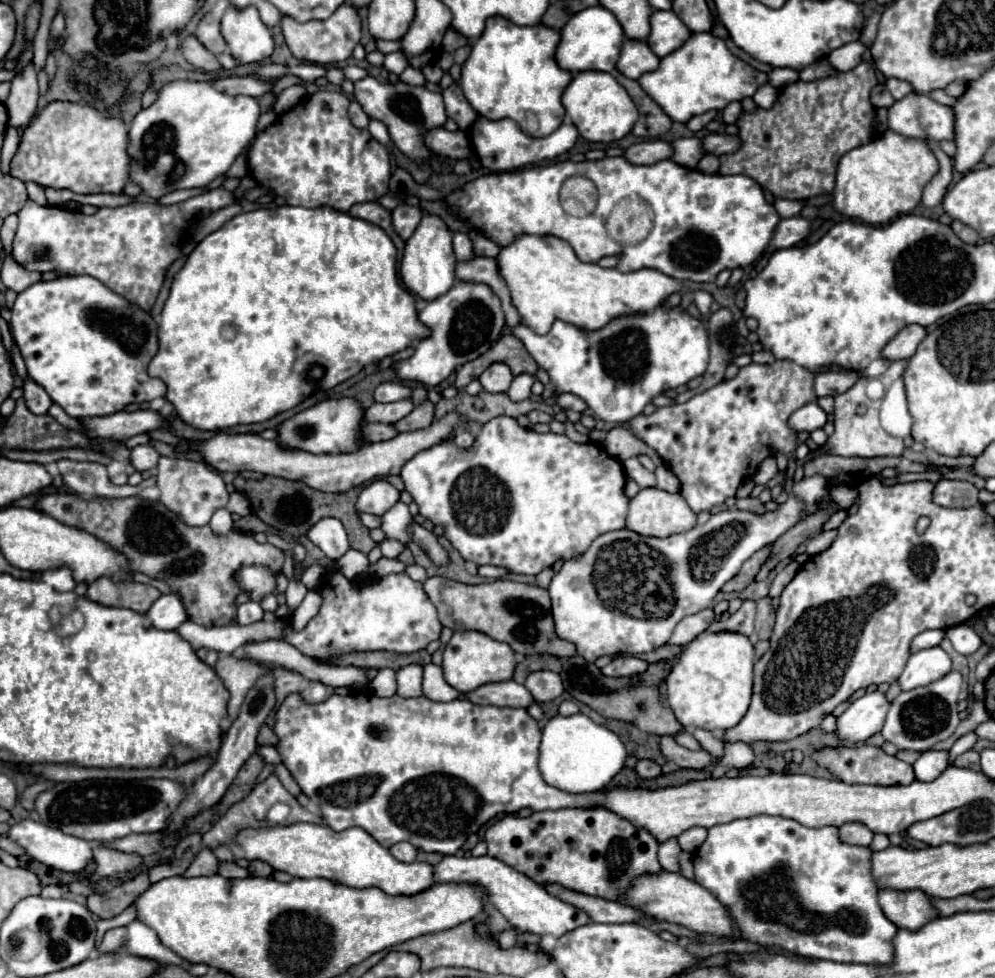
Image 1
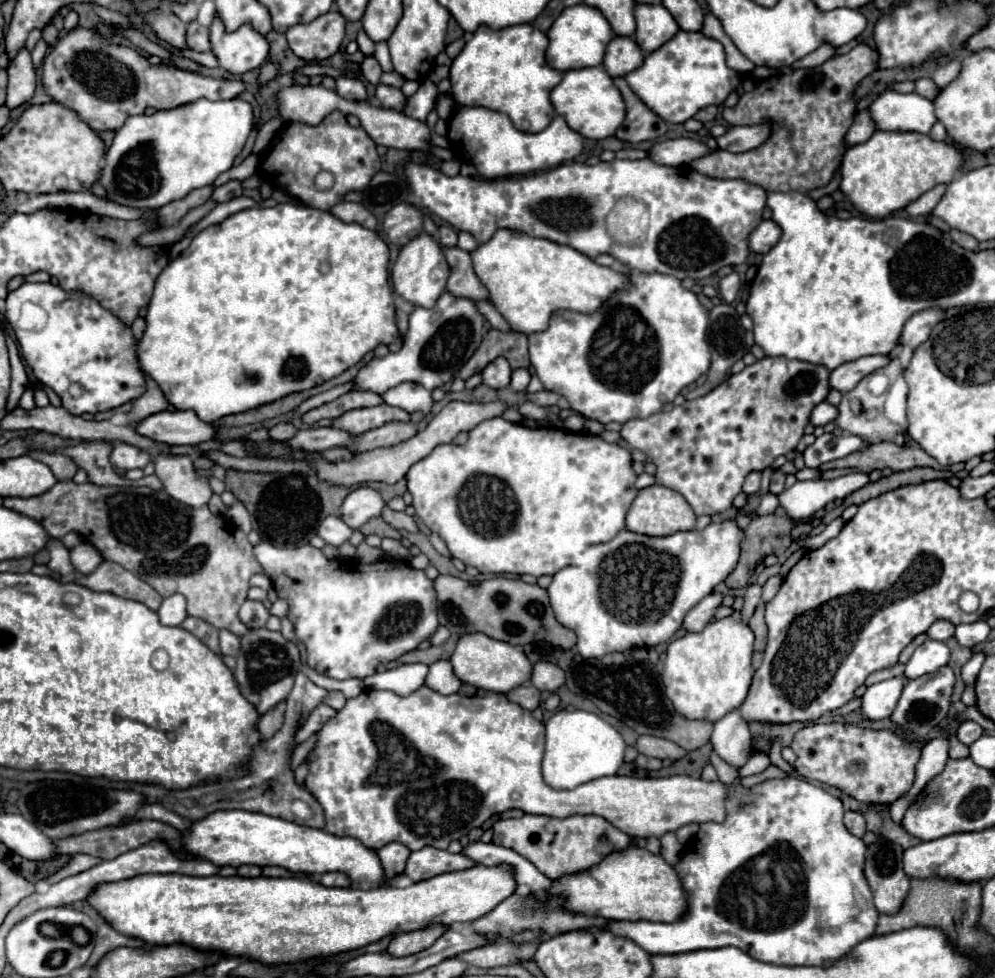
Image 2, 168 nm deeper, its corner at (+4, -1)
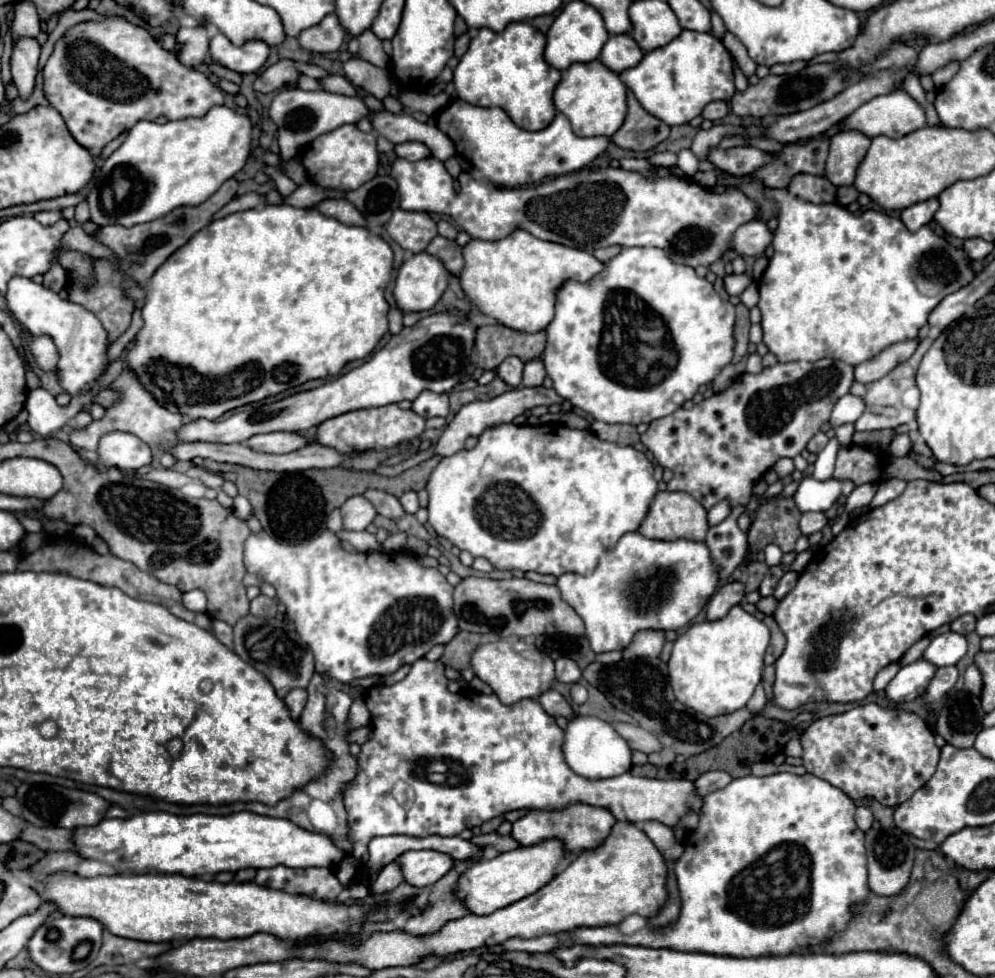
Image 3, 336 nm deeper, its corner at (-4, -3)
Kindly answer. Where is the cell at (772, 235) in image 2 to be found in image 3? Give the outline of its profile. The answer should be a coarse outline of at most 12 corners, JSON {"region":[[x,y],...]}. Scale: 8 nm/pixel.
{"region":[[760,220],[732,234],[732,248],[742,256],[760,256],[772,234]]}

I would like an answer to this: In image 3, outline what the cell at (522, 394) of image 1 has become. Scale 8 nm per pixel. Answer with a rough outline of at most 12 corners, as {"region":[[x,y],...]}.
{"region":[[540,358],[526,362],[522,386],[540,386],[546,378]]}

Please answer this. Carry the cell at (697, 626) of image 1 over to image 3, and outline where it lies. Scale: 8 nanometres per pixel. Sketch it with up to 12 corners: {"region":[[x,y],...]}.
{"region":[[742,582],[716,590],[706,606],[708,620],[718,620],[744,598]]}

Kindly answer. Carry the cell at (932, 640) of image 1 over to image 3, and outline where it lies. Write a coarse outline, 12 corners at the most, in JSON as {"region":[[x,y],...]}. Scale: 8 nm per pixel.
{"region":[[964,614],[950,624],[954,632],[970,634],[976,616]]}

